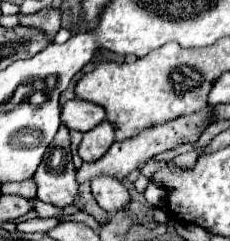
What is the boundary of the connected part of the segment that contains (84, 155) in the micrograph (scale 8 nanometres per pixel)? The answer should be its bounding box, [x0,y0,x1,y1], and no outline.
[78,122,114,162]

